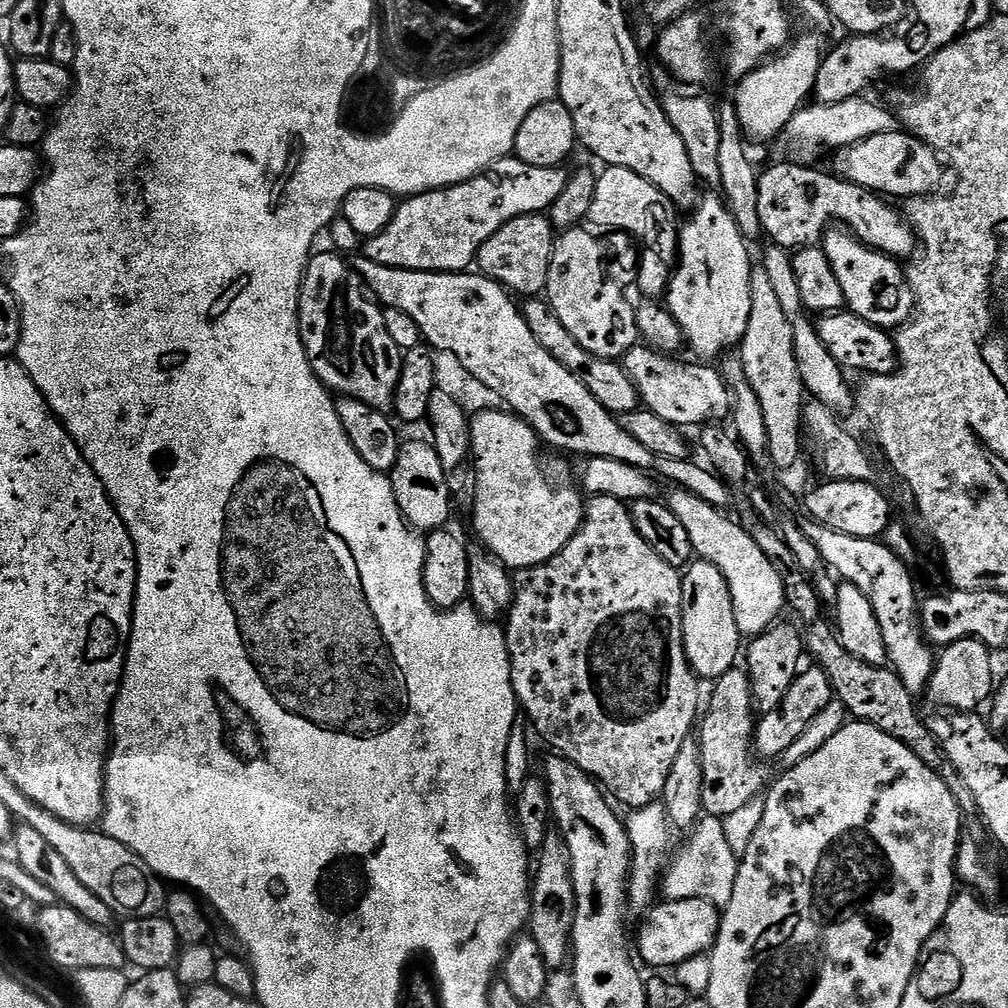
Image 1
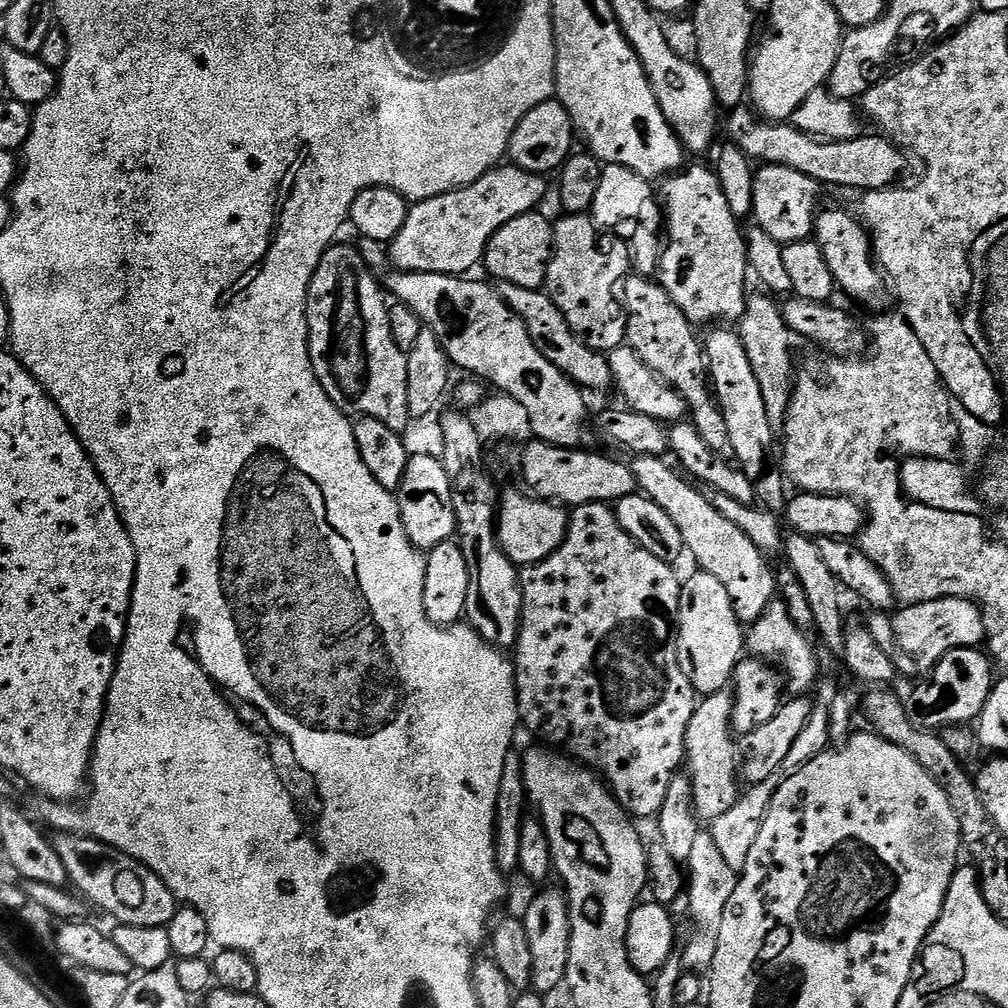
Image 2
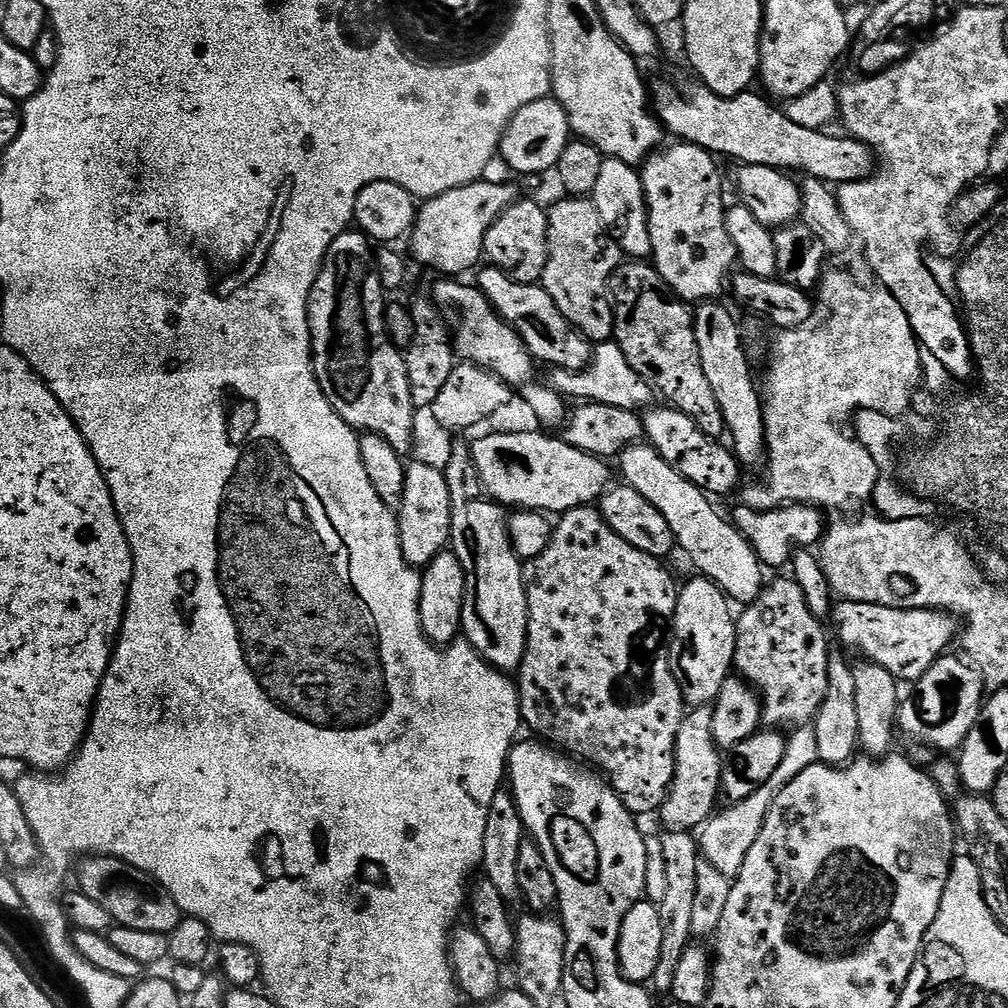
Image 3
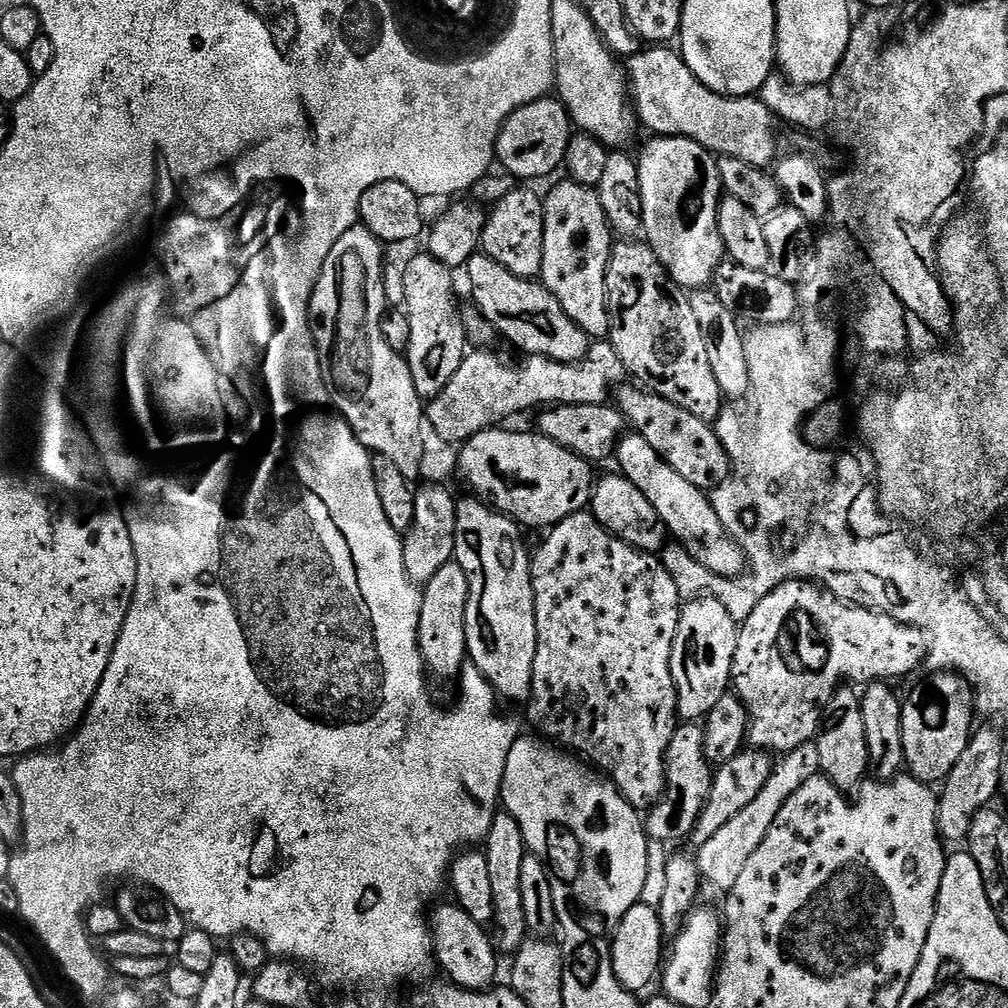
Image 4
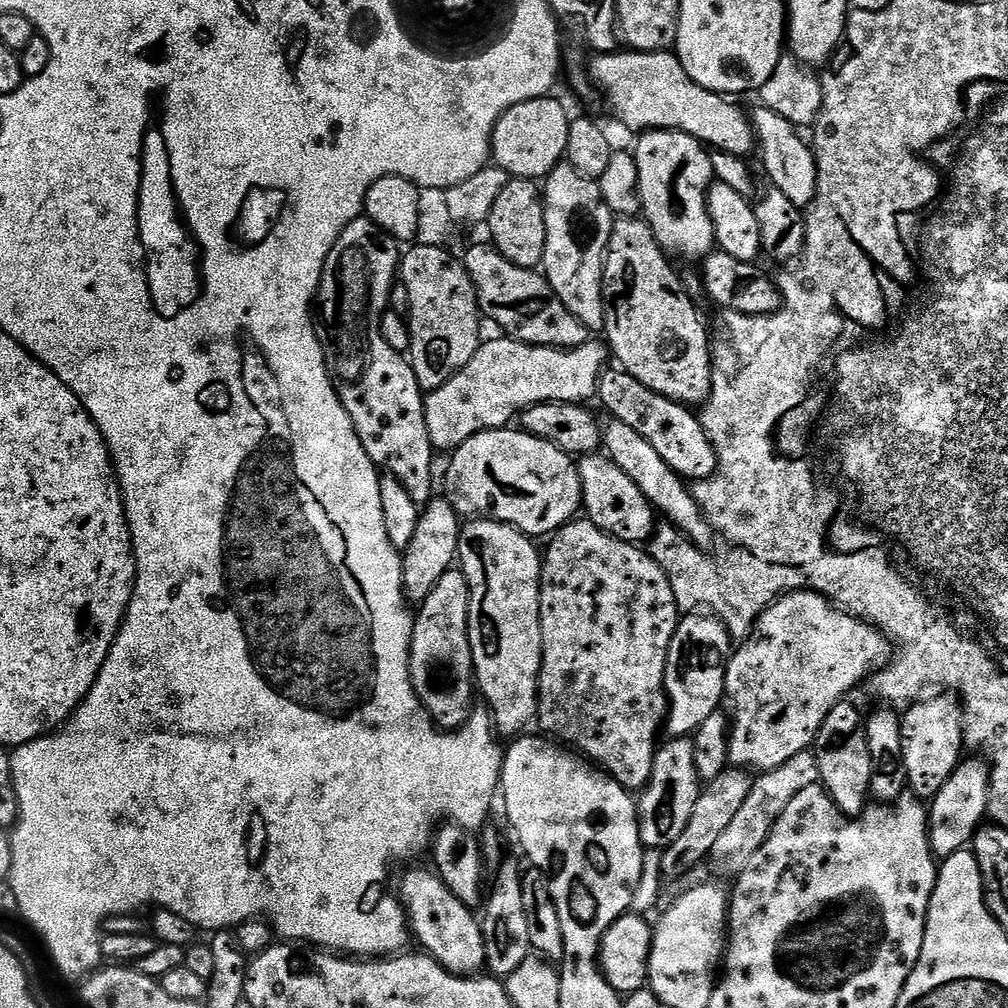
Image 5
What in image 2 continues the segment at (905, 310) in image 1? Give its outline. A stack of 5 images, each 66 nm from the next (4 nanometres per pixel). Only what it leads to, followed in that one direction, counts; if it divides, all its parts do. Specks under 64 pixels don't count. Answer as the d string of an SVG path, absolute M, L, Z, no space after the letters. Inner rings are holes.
M832 208L829 212L821 211L816 217L814 239L820 245L822 254L826 254L826 266L830 266L830 274L836 280L837 289L876 308L880 304L881 273L874 259L874 249L869 233L865 225L859 219L857 220L840 208Z

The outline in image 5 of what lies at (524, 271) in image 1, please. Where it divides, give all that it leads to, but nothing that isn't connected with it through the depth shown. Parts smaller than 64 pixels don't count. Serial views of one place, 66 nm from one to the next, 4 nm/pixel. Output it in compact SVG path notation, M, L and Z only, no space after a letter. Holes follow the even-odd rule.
M512 178L495 199L486 221L486 228L492 235L492 247L502 253L507 260L514 262L514 266L539 269L544 263L546 250L546 214L541 185L535 180Z

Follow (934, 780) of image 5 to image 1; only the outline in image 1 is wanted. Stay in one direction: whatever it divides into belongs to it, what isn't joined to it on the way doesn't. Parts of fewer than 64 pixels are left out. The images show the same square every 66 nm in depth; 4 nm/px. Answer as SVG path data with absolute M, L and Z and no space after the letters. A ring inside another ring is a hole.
M975 637L947 645L937 659L936 668L924 691L924 698L938 712L977 711L982 702L989 701L996 684L990 655L992 652L988 645Z

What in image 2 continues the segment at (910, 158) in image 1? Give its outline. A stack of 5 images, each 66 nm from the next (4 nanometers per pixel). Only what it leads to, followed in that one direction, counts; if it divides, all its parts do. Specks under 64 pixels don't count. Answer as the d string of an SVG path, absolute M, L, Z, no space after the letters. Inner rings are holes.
M744 106L737 107L729 116L732 117L728 120L727 139L745 155L764 164L784 164L814 178L821 186L833 184L836 188L859 190L891 188L899 181L896 179L904 168L904 156L900 153L903 151L891 139L880 134L861 134L852 140L825 140L807 136L788 122L765 122Z

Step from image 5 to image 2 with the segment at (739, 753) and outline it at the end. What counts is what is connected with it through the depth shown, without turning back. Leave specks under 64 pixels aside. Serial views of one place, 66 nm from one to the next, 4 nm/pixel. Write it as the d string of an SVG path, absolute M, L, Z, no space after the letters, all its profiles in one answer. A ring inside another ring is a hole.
M943 596L930 602L909 604L901 609L901 612L891 613L892 620L884 610L873 611L872 617L867 617L866 620L870 634L874 634L878 646L894 649L896 670L901 677L923 677L936 667L947 652L959 648L975 648L985 639L986 616L981 605L974 600L963 600L960 596ZM773 598L766 606L766 610L753 620L746 632L746 648L755 659L765 661L777 669L782 670L786 688L792 694L811 693L812 683L818 673L818 652L812 649L808 641L809 633L799 628L790 618L788 608L783 599Z

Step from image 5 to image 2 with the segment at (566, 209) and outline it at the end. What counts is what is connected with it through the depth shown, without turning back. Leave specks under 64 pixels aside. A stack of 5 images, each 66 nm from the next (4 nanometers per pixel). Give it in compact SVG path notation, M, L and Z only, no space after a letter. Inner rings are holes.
M564 214L554 224L552 234L552 261L546 274L549 298L562 310L570 330L586 346L596 352L612 353L626 344L628 313L618 299L618 285L629 275L630 268L620 256L611 256L600 245L596 233L597 221L588 214Z

